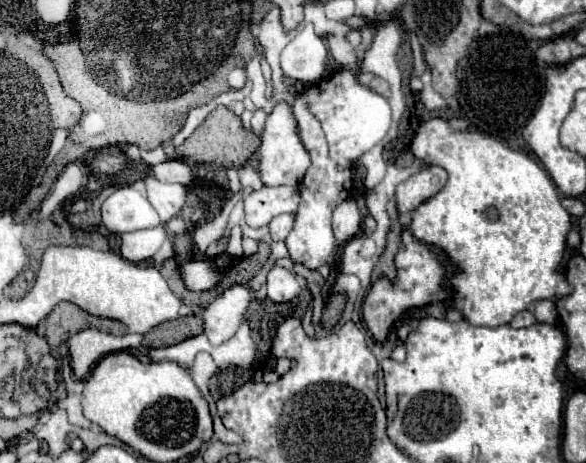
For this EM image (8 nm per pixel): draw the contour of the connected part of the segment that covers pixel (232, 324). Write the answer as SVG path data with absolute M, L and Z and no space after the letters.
M233 285L203 311L203 327L213 345L229 341L237 333L249 301L251 291L243 285Z

